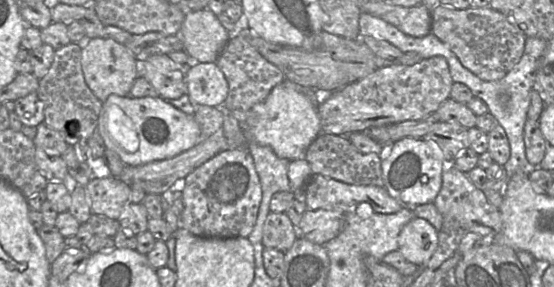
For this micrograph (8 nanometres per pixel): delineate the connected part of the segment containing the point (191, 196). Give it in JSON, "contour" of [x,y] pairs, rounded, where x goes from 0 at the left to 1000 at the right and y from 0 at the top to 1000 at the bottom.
{"contour":[[[415,519],[388,540],[334,617],[330,735],[321,794],[372,829],[448,833],[464,767],[473,655],[460,571],[442,519]]]}

